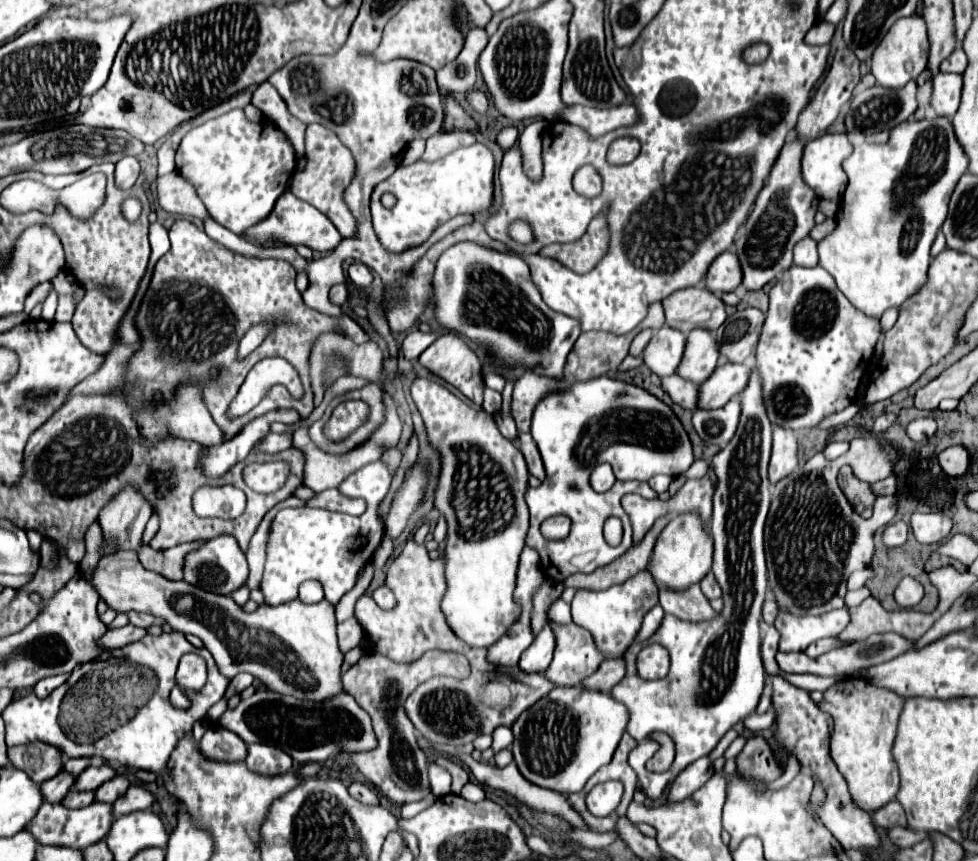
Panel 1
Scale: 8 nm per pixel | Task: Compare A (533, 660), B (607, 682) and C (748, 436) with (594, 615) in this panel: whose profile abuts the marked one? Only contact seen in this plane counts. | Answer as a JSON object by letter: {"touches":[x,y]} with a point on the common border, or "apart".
{"A":"apart","B":{"touches":[614,656]},"C":{"touches":[627,648]}}

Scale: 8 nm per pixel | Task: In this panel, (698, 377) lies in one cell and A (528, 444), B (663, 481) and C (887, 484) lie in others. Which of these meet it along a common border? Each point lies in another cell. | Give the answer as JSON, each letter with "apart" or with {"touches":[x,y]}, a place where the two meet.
{"A":"apart","B":"apart","C":"apart"}

